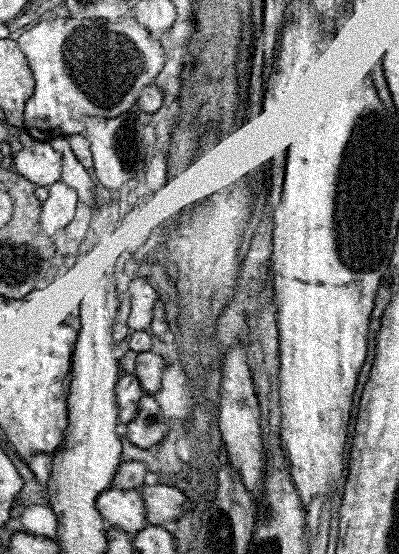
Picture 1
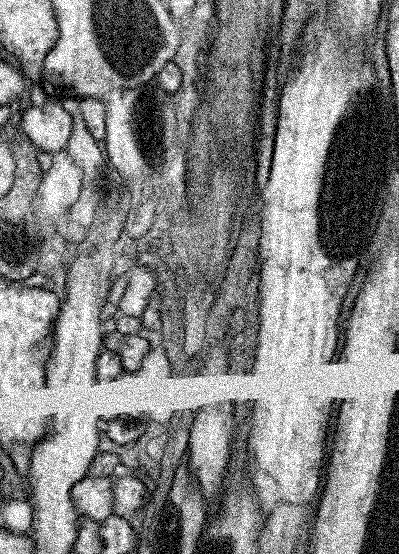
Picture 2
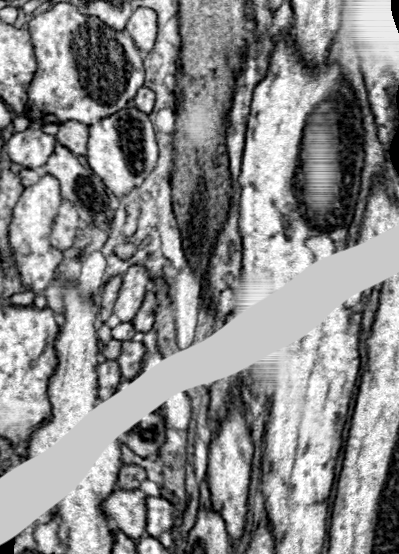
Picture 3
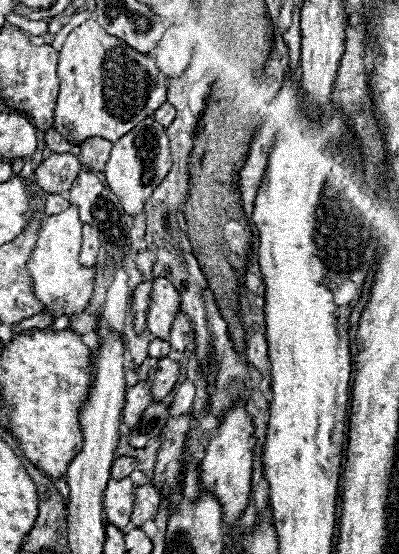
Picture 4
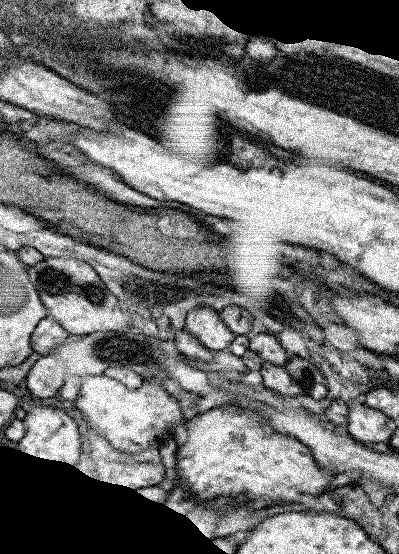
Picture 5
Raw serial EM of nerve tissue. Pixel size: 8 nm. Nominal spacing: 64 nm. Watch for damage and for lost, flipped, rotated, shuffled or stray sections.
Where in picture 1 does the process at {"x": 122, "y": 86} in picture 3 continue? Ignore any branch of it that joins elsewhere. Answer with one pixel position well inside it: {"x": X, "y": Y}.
{"x": 83, "y": 67}

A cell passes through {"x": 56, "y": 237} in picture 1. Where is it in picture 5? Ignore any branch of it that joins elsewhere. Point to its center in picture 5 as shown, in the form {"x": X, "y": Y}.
{"x": 133, "y": 380}

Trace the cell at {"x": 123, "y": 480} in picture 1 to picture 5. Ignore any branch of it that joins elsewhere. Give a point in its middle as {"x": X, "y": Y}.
{"x": 337, "y": 414}

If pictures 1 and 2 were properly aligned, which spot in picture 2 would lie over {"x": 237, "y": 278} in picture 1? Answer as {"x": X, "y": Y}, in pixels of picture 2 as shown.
{"x": 229, "y": 268}

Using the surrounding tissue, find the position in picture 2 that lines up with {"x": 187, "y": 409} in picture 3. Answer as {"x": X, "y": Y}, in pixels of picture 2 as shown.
{"x": 168, "y": 373}

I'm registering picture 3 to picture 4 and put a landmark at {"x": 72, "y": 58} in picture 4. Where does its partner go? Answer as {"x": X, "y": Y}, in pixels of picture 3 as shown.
{"x": 48, "y": 42}

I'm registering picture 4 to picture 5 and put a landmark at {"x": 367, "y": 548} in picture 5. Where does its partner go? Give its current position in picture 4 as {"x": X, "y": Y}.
{"x": 16, "y": 535}

